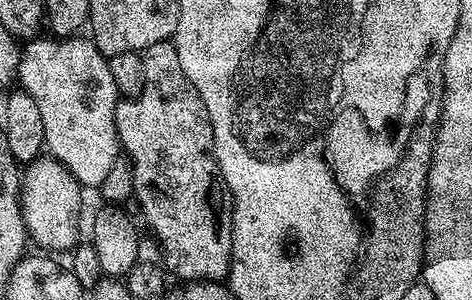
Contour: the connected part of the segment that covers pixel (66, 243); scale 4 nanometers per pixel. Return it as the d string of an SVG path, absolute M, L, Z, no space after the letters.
M40 155L22 170L19 207L27 236L40 245L40 250L60 255L80 244L79 212L83 209L83 193L79 180L61 162L50 155Z

